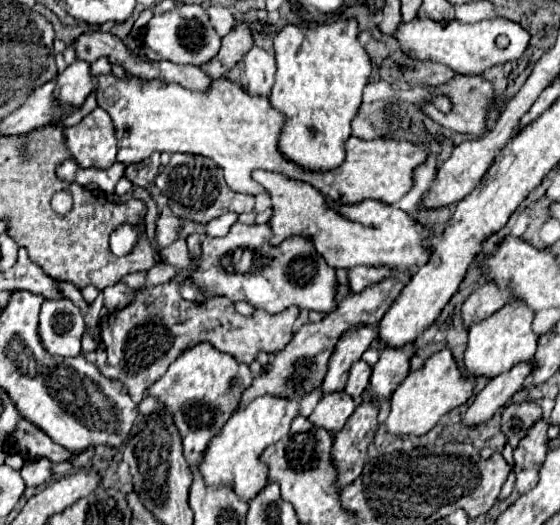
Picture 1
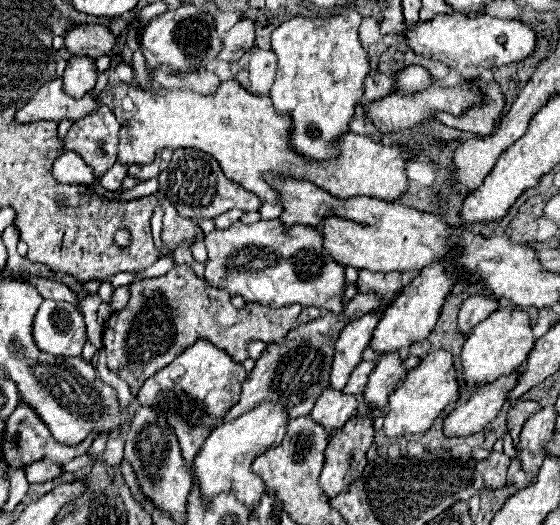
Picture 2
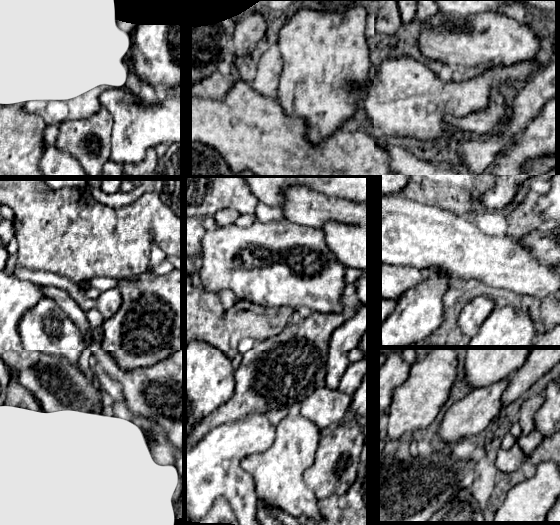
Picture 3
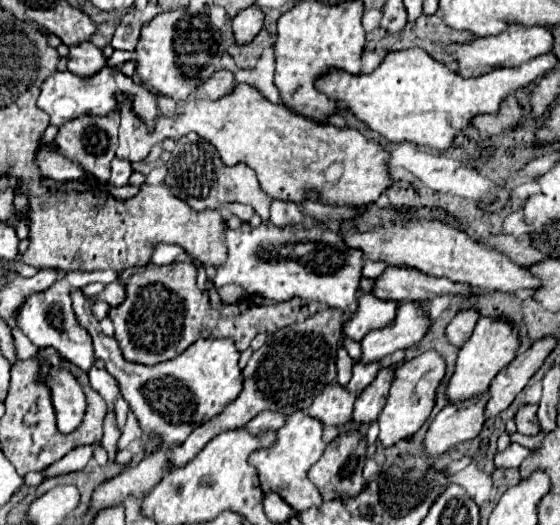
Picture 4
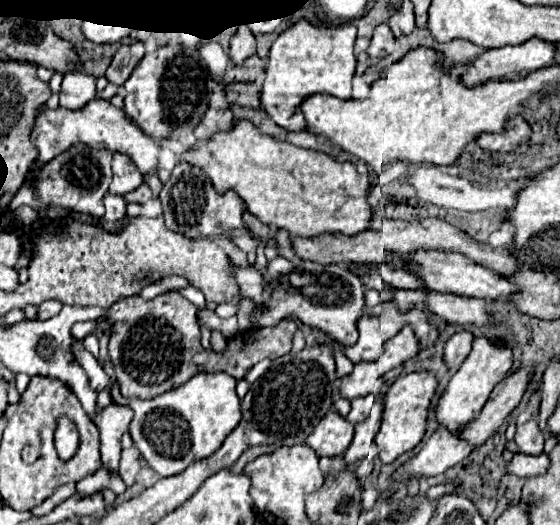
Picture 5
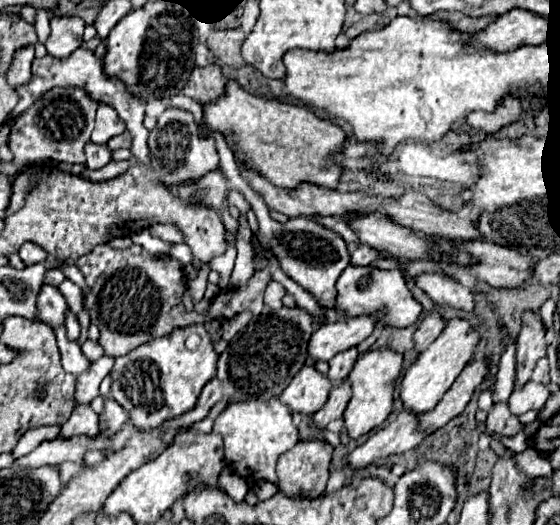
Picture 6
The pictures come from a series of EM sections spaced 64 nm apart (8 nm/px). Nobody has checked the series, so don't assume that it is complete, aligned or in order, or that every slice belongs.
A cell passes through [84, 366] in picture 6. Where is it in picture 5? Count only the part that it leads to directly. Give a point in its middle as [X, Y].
[38, 349]

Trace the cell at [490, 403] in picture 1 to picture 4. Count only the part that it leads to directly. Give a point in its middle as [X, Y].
[457, 423]

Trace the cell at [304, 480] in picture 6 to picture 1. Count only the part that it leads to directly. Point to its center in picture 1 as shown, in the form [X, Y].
[350, 445]

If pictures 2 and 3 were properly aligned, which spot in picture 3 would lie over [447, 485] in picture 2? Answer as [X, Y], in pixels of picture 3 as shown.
[453, 481]

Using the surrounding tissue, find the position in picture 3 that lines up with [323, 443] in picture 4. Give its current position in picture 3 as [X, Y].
[315, 443]

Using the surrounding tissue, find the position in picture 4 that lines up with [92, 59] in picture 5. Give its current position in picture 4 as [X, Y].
[103, 22]

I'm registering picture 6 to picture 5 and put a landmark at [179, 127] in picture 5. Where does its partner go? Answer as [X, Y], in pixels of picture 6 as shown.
[163, 81]

